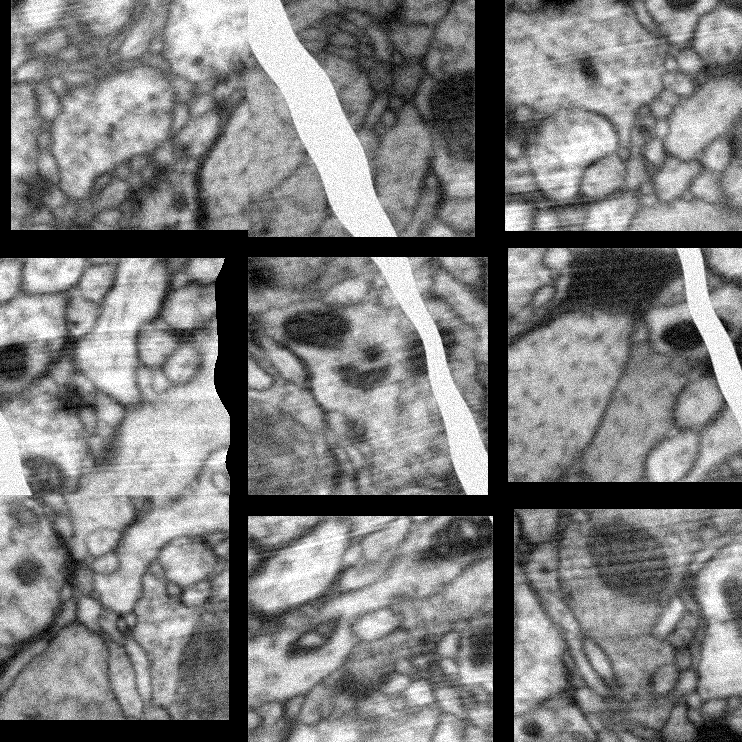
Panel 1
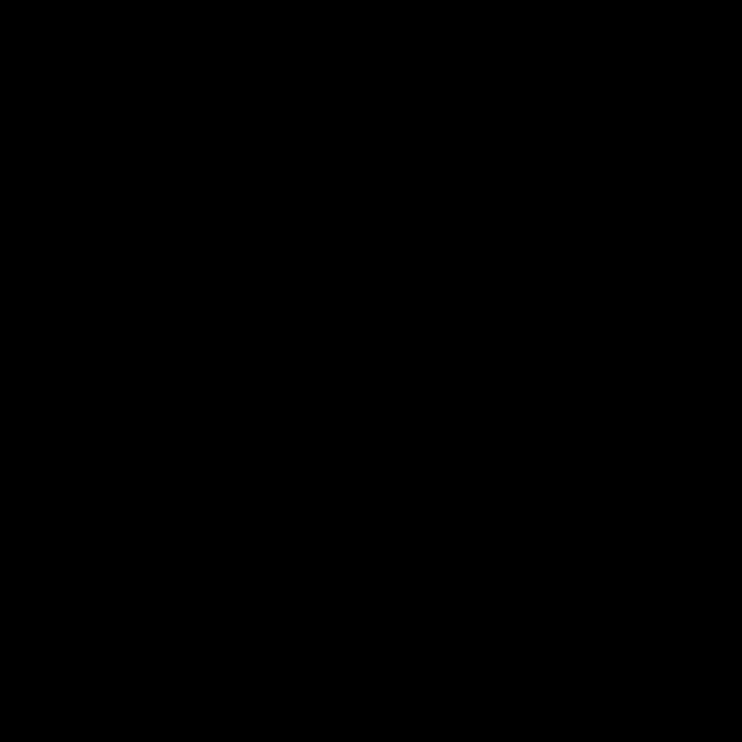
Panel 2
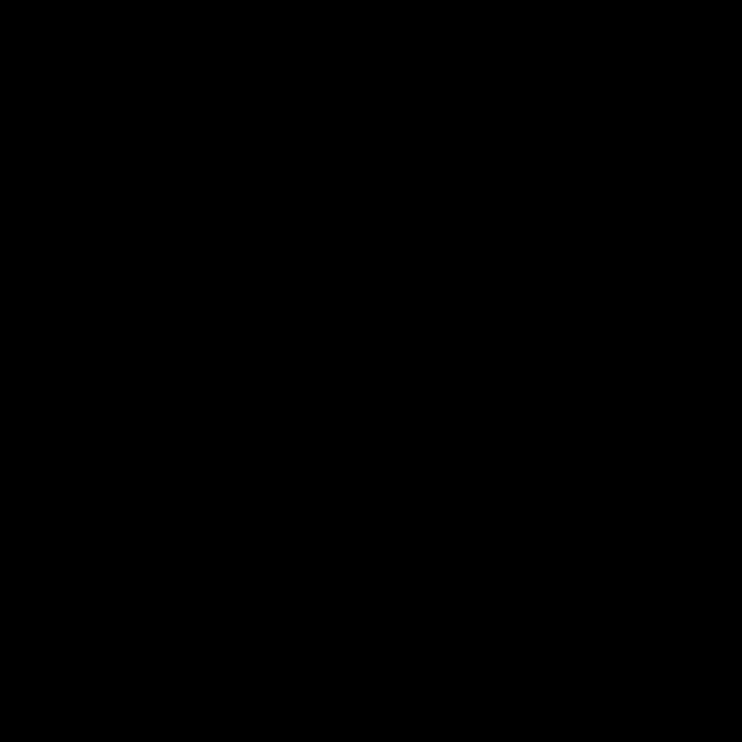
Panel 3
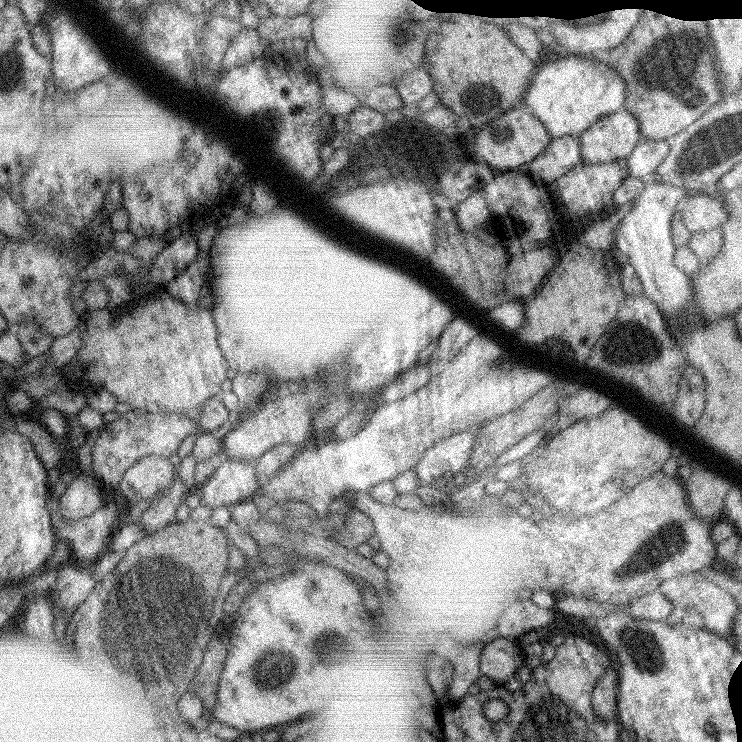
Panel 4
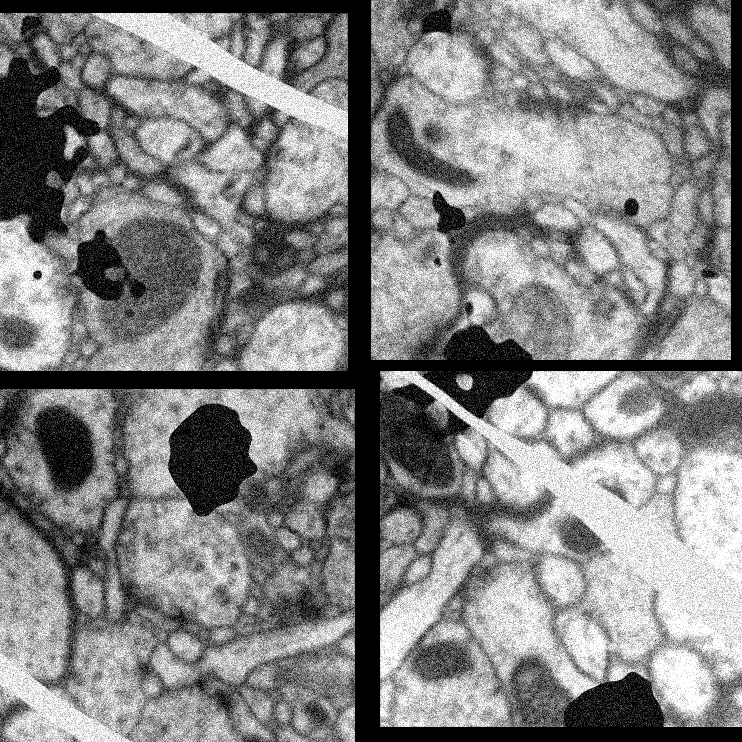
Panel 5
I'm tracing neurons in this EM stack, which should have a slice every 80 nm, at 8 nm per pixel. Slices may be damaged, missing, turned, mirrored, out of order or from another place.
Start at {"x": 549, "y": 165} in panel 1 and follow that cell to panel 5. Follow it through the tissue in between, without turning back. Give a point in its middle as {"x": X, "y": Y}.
{"x": 152, "y": 99}

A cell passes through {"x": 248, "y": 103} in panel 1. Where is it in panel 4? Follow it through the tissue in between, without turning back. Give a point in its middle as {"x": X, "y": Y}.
{"x": 589, "y": 465}

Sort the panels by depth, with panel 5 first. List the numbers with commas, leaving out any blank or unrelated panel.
5, 4, 1

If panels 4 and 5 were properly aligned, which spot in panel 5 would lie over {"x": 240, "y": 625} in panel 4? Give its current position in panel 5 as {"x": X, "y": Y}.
{"x": 58, "y": 291}

